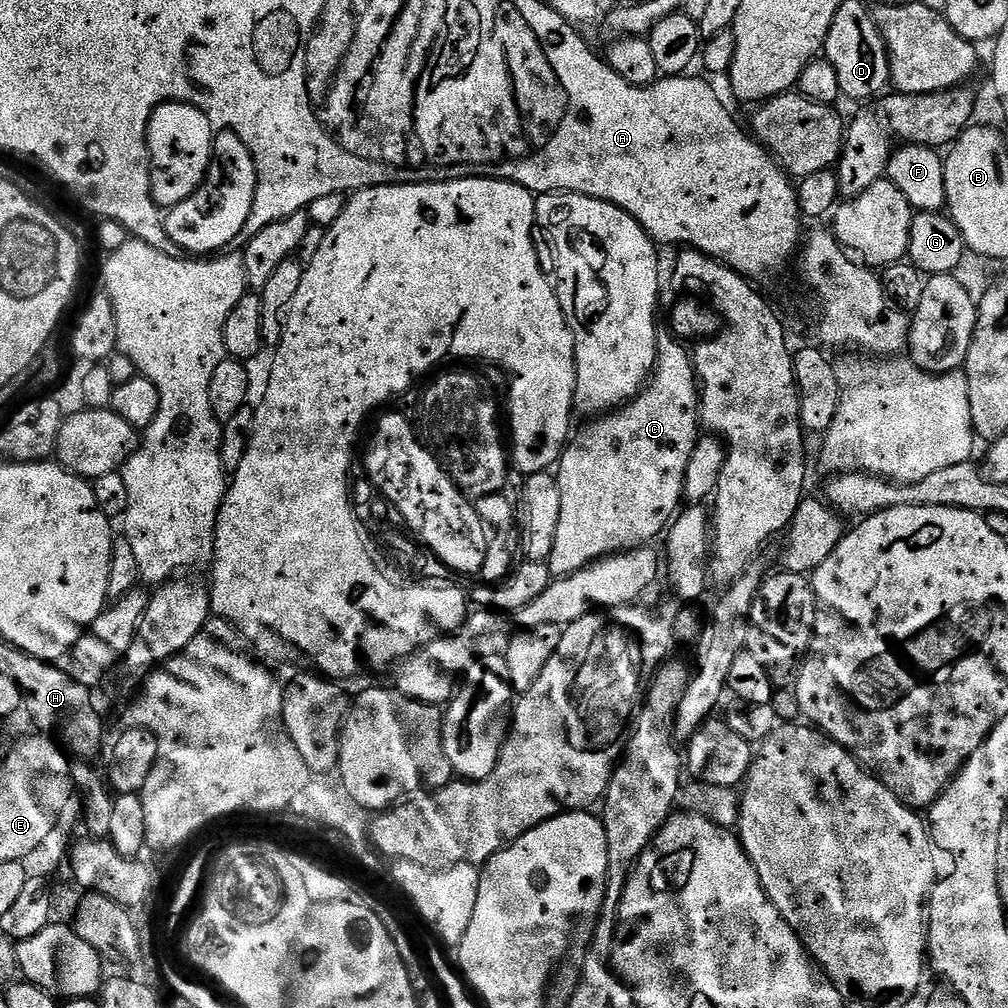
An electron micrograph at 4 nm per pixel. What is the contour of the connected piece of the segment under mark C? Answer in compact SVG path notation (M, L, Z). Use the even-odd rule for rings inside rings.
M675 338L667 339L657 339L656 370L644 391L623 408L589 419L588 425L569 439L560 456L554 475L562 494L562 514L558 534L554 534L554 550L546 561L553 577L569 576L605 556L647 545L671 525L681 507L686 466L702 435L700 390L688 349Z

